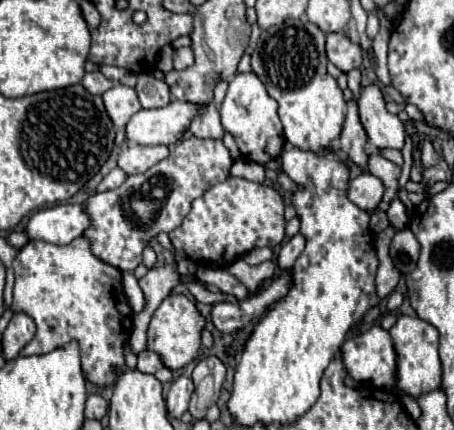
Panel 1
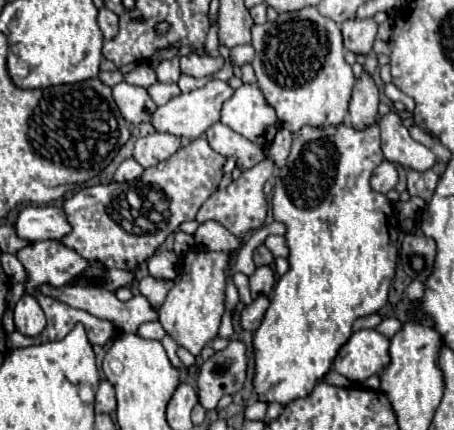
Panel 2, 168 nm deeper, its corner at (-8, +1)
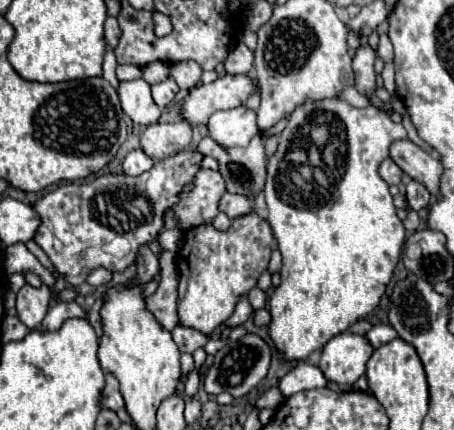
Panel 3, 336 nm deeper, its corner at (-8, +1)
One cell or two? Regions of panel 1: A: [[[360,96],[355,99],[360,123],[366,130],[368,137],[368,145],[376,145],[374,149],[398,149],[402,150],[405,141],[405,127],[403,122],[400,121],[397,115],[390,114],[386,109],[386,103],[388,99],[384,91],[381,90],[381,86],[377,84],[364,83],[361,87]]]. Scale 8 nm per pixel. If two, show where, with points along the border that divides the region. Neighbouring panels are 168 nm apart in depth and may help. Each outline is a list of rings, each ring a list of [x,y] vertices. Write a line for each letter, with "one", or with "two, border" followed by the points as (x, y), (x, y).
A: one

